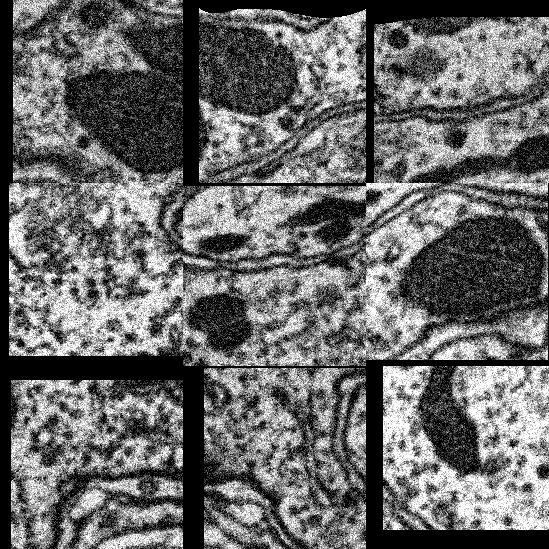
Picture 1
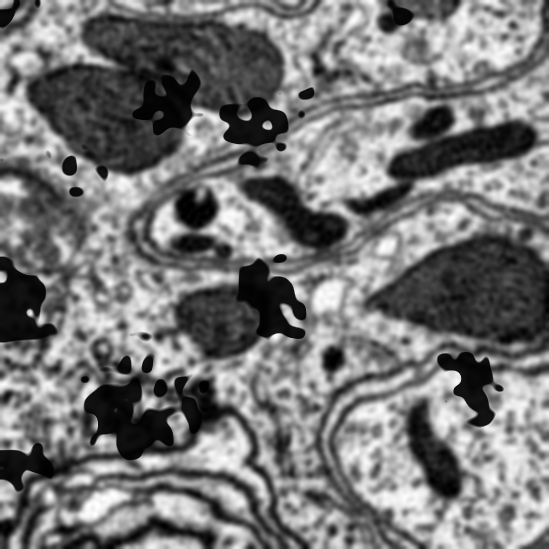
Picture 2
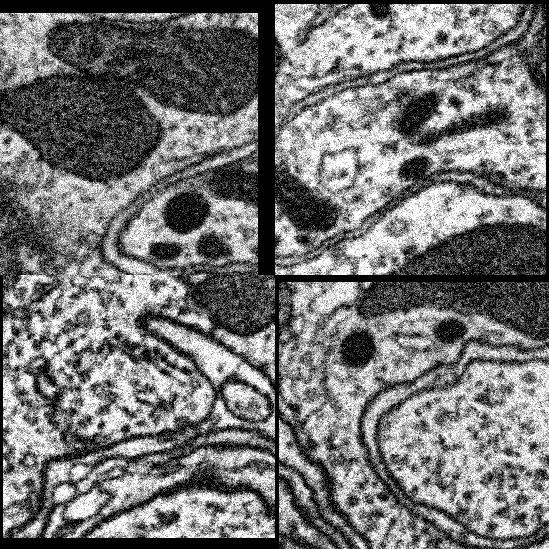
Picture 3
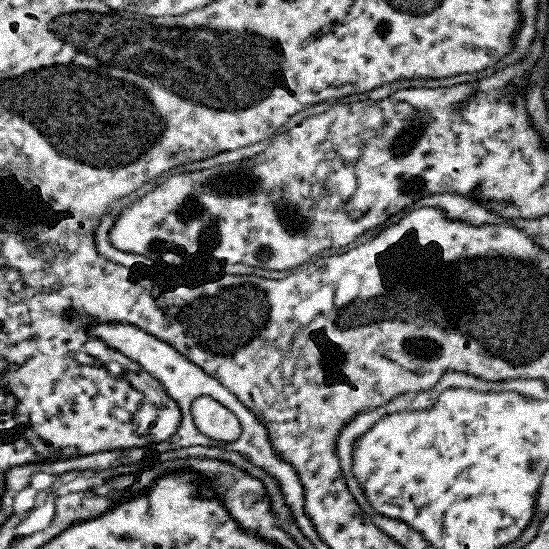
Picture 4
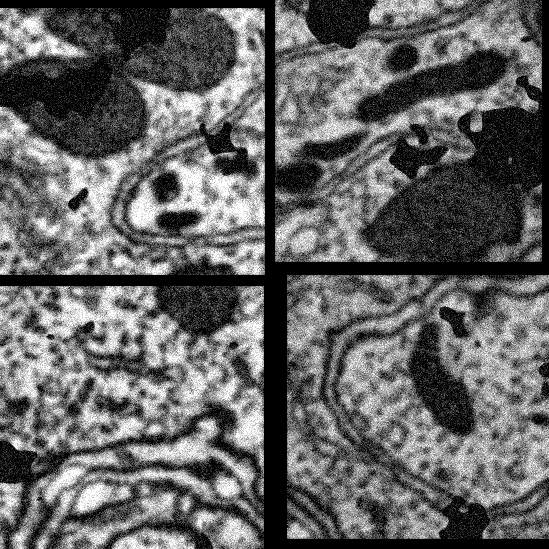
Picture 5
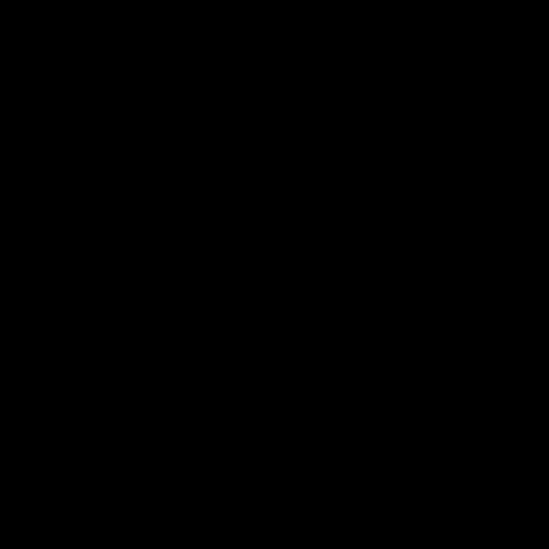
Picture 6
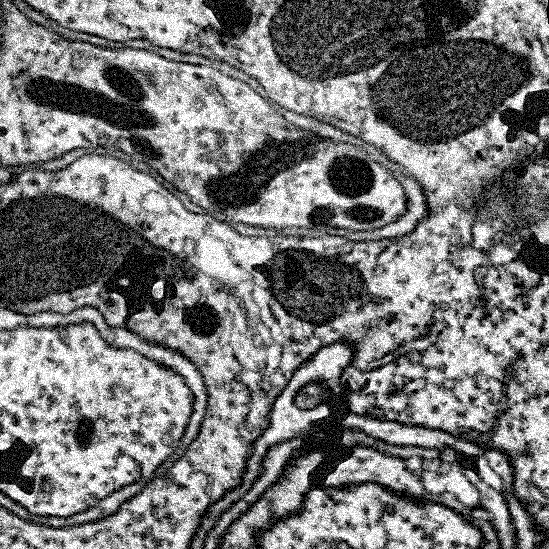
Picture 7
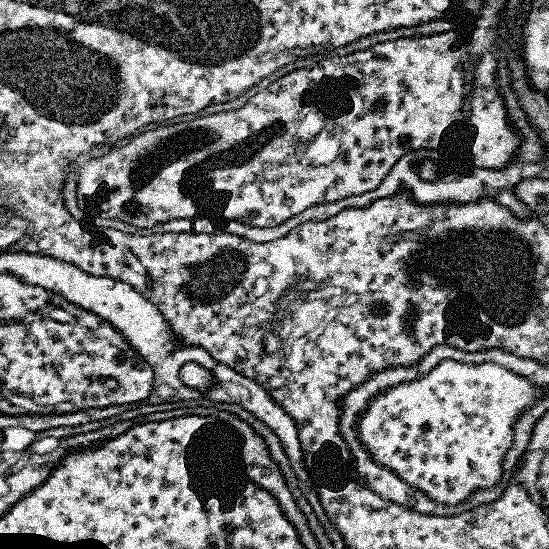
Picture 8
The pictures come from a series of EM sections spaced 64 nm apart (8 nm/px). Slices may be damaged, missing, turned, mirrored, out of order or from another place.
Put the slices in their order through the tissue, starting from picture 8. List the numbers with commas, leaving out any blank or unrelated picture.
8, 4, 3, 7, 2, 5, 1

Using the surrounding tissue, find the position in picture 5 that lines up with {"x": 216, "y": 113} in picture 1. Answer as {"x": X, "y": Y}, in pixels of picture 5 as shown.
{"x": 159, "y": 93}

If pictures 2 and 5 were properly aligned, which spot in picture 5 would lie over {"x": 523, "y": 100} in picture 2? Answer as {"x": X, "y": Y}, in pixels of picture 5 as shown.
{"x": 481, "y": 31}

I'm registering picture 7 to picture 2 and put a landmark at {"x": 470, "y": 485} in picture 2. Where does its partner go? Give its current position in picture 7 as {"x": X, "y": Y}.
{"x": 58, "y": 437}

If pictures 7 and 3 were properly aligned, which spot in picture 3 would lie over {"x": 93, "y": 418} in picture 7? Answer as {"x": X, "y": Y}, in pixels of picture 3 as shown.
{"x": 468, "y": 445}

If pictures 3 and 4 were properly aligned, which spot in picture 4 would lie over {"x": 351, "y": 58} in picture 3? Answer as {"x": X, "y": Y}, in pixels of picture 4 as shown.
{"x": 353, "y": 74}

